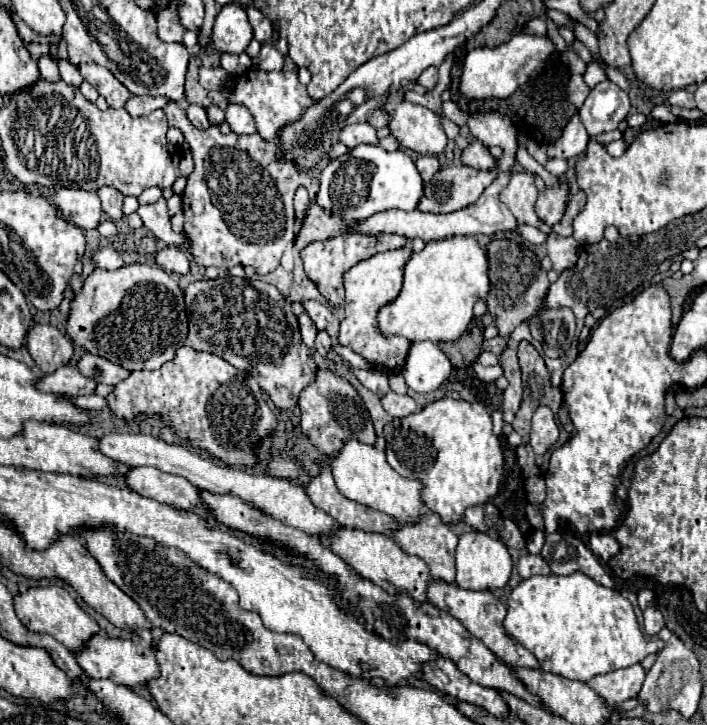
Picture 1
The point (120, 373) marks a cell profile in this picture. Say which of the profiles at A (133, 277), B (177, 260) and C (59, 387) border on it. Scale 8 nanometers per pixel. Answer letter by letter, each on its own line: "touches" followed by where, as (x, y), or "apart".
A: touches (109, 360)
B: apart
C: touches (85, 375)

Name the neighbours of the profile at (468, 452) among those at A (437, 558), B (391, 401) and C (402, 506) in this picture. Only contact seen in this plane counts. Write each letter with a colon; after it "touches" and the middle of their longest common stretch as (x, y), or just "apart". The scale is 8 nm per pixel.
A: touches (440, 517)
B: touches (407, 415)
C: touches (407, 479)

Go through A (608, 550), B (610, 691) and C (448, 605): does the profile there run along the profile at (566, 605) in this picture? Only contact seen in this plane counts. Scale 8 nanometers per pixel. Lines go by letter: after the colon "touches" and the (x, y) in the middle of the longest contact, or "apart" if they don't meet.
A: apart
B: touches (611, 671)
C: touches (517, 641)

